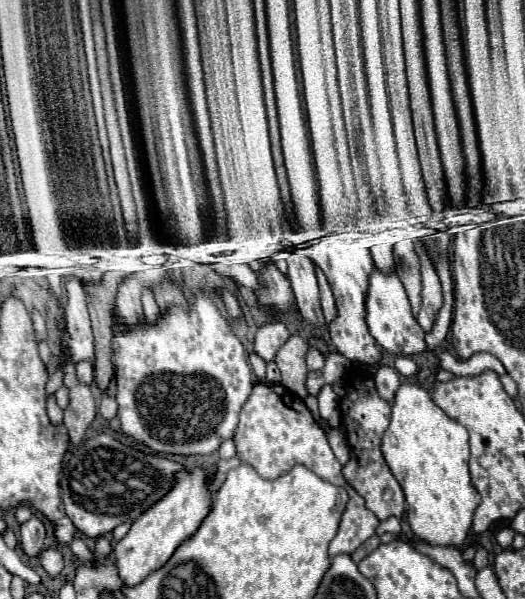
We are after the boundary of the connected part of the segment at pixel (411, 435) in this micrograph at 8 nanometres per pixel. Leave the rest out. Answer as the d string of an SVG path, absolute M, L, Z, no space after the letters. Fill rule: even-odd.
M401 383L393 399L391 423L383 435L381 451L391 473L403 487L413 533L431 545L463 545L481 501L469 479L467 429L449 419L425 389L415 383Z

